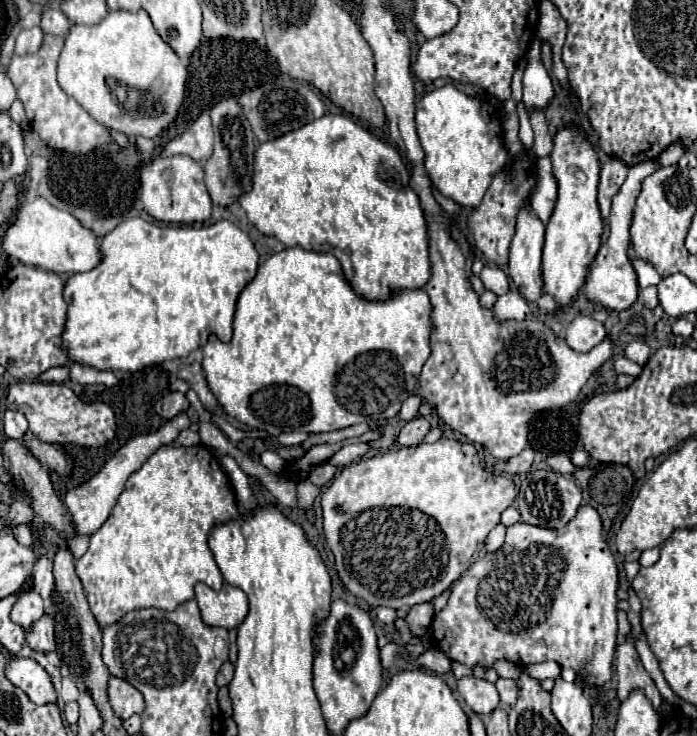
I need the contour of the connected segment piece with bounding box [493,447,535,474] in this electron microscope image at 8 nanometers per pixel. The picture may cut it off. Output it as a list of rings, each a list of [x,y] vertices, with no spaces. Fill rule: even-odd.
[[[527,447],[527,449],[523,449],[517,457],[511,457],[506,462],[496,463],[493,466],[493,471],[497,473],[525,473],[525,471],[529,471],[529,467],[531,467],[531,463],[533,463],[533,457],[535,457],[535,453],[533,453],[533,449],[531,447]]]

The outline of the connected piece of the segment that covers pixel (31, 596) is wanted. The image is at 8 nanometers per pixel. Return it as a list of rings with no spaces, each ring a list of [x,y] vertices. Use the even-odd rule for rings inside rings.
[[[27,591],[13,607],[11,611],[11,619],[15,623],[19,623],[23,629],[27,629],[29,625],[33,625],[35,621],[39,621],[45,613],[45,605],[39,593],[35,591]]]

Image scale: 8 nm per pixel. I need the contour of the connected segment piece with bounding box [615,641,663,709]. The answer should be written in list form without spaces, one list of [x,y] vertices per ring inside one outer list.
[[[621,641],[617,645],[615,675],[617,675],[617,695],[619,695],[621,701],[625,701],[625,697],[631,691],[637,689],[637,691],[641,691],[649,699],[649,703],[653,705],[653,709],[661,707],[663,697],[659,695],[653,679],[645,671],[635,645],[629,643],[629,641]]]

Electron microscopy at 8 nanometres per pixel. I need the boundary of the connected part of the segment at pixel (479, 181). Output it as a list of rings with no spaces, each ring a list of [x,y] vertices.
[[[443,85],[439,89],[433,89],[423,99],[417,101],[415,121],[417,121],[419,141],[425,149],[425,169],[427,169],[427,175],[431,177],[433,185],[439,189],[439,193],[443,197],[457,201],[461,207],[475,209],[481,203],[485,191],[489,189],[489,185],[493,181],[493,173],[497,173],[497,169],[501,169],[501,165],[509,165],[509,161],[511,161],[511,157],[501,141],[501,137],[503,137],[501,121],[499,121],[495,107],[487,101],[465,95],[463,91],[459,91],[453,85]]]

